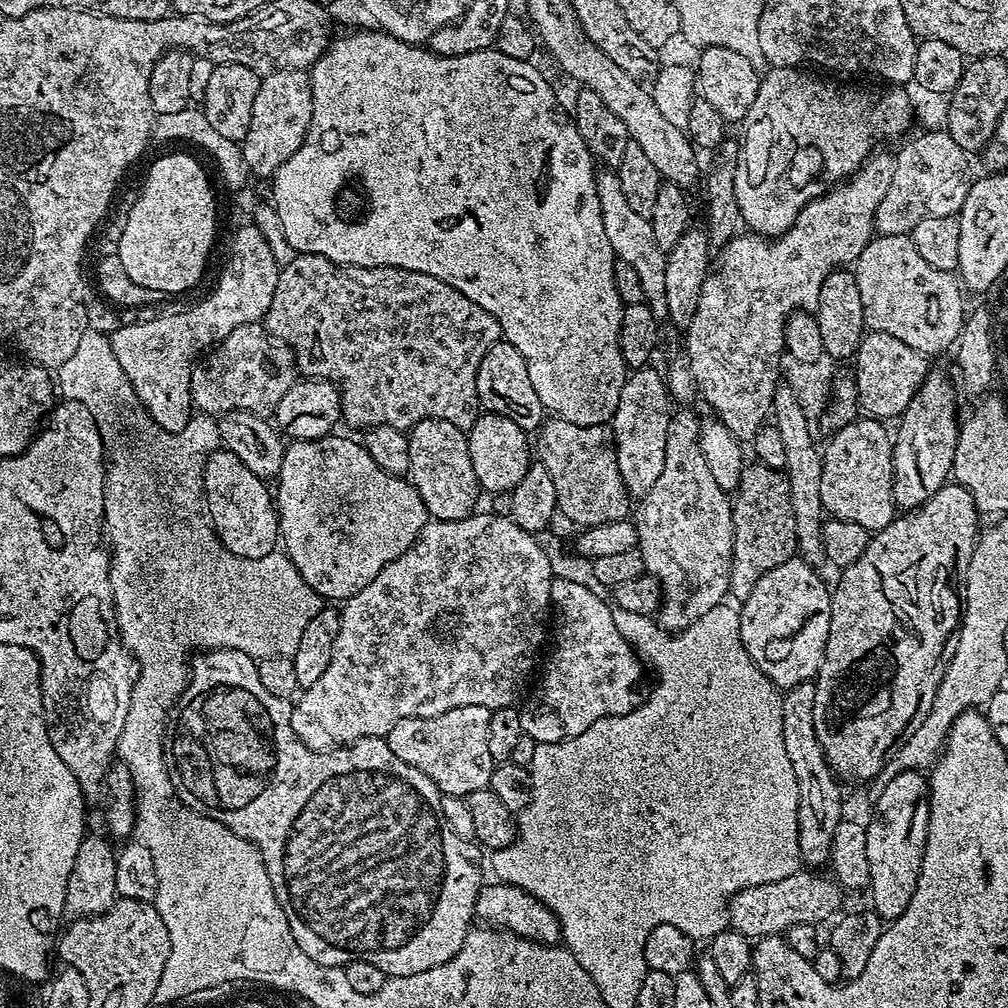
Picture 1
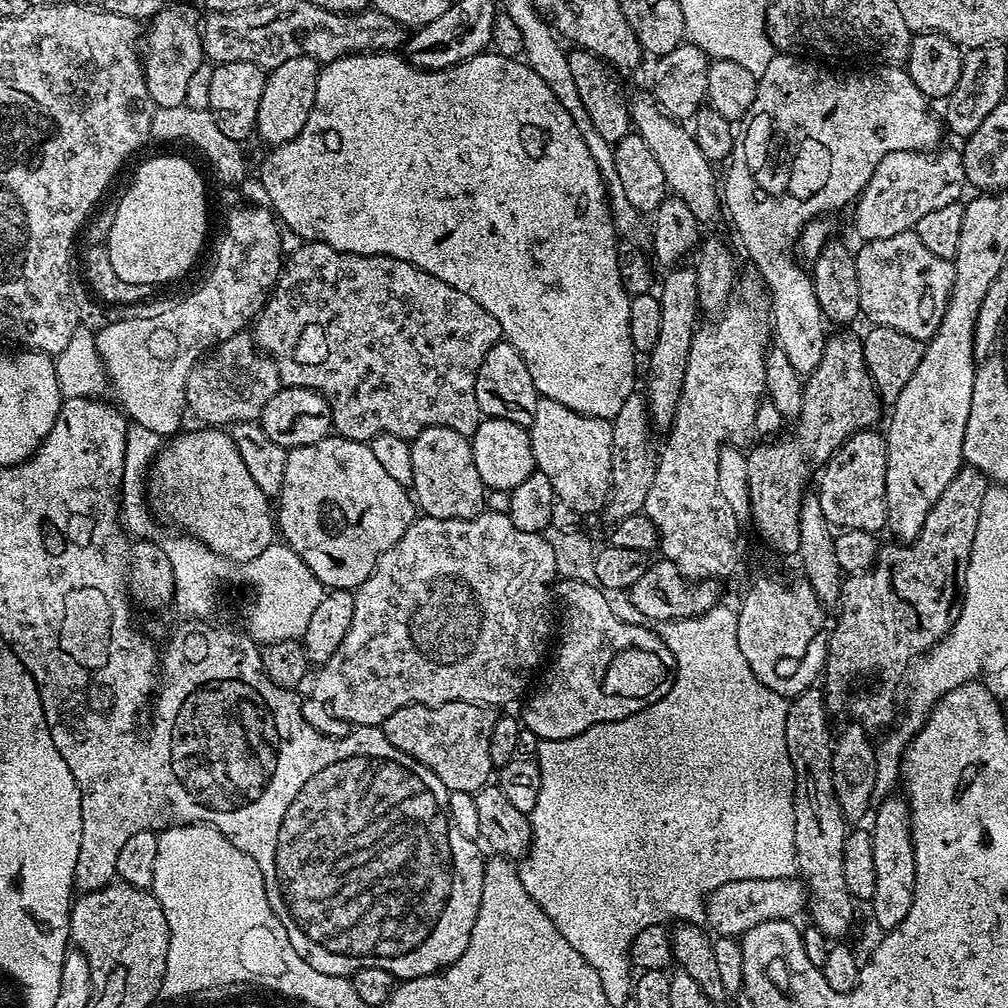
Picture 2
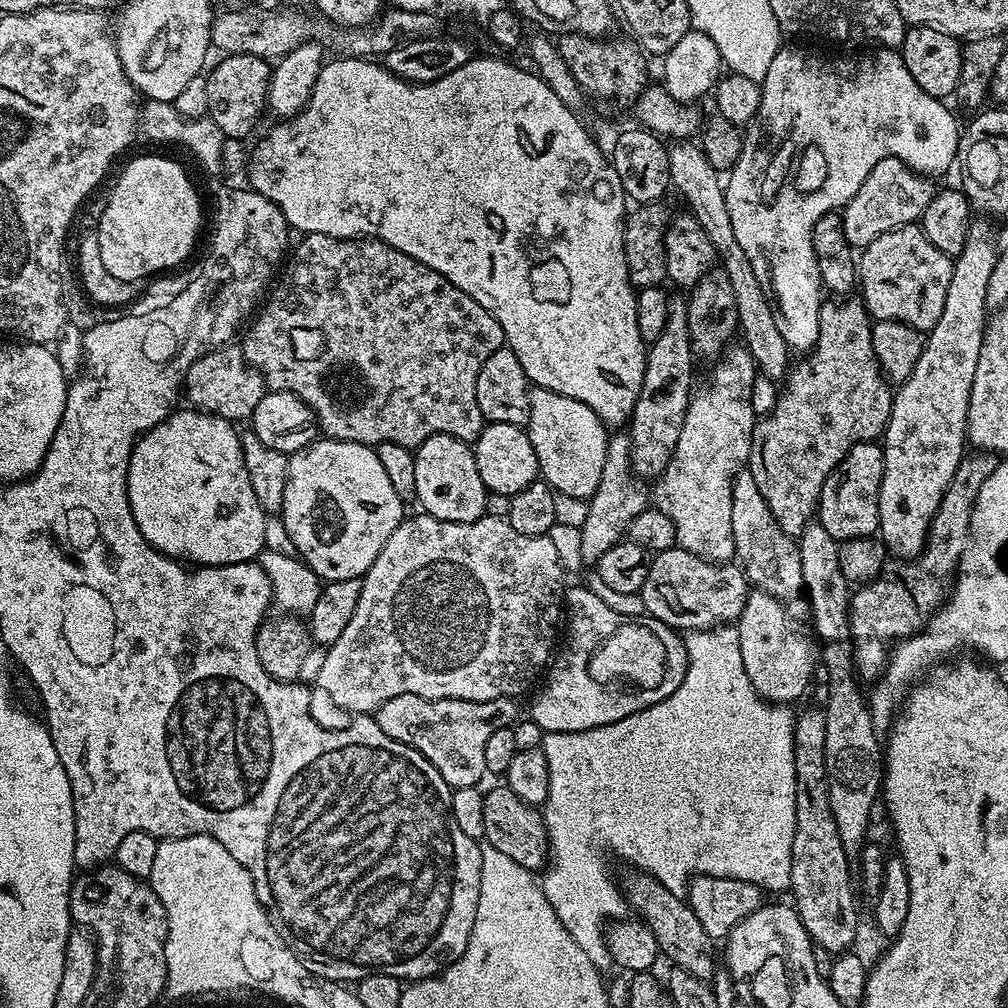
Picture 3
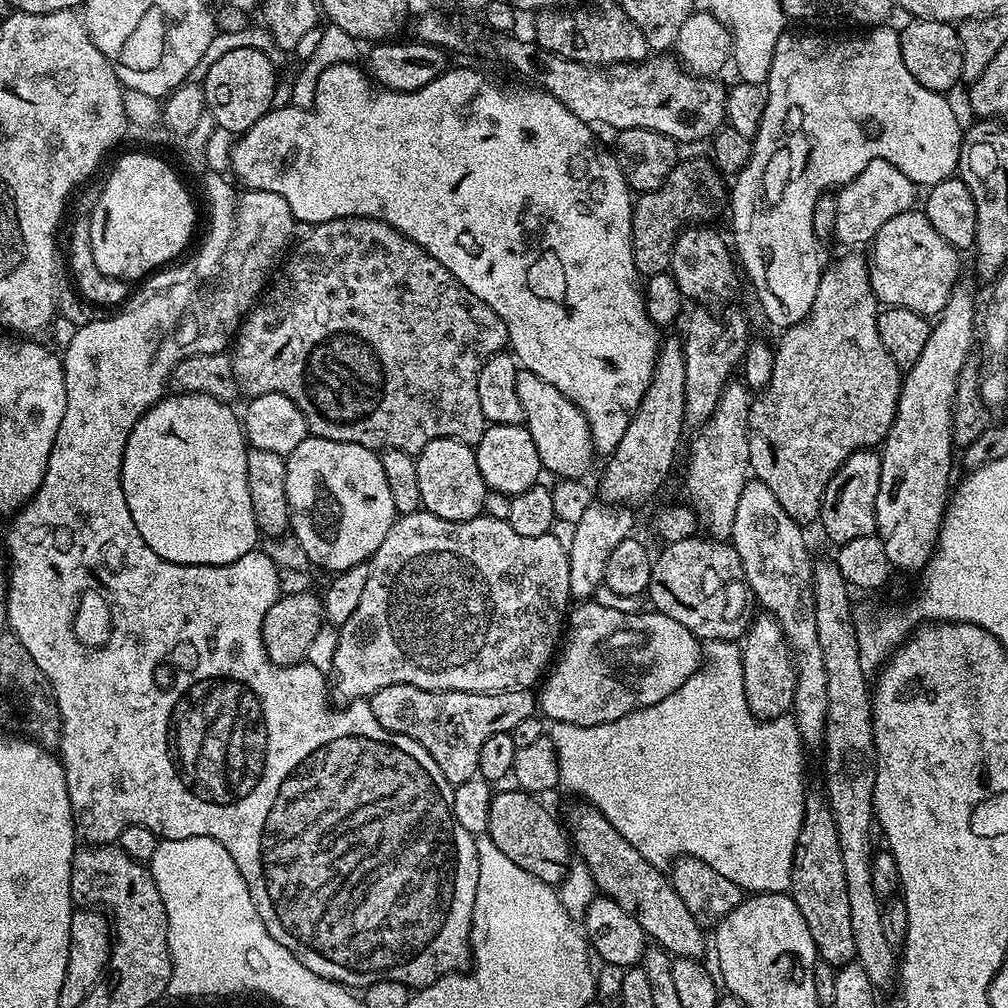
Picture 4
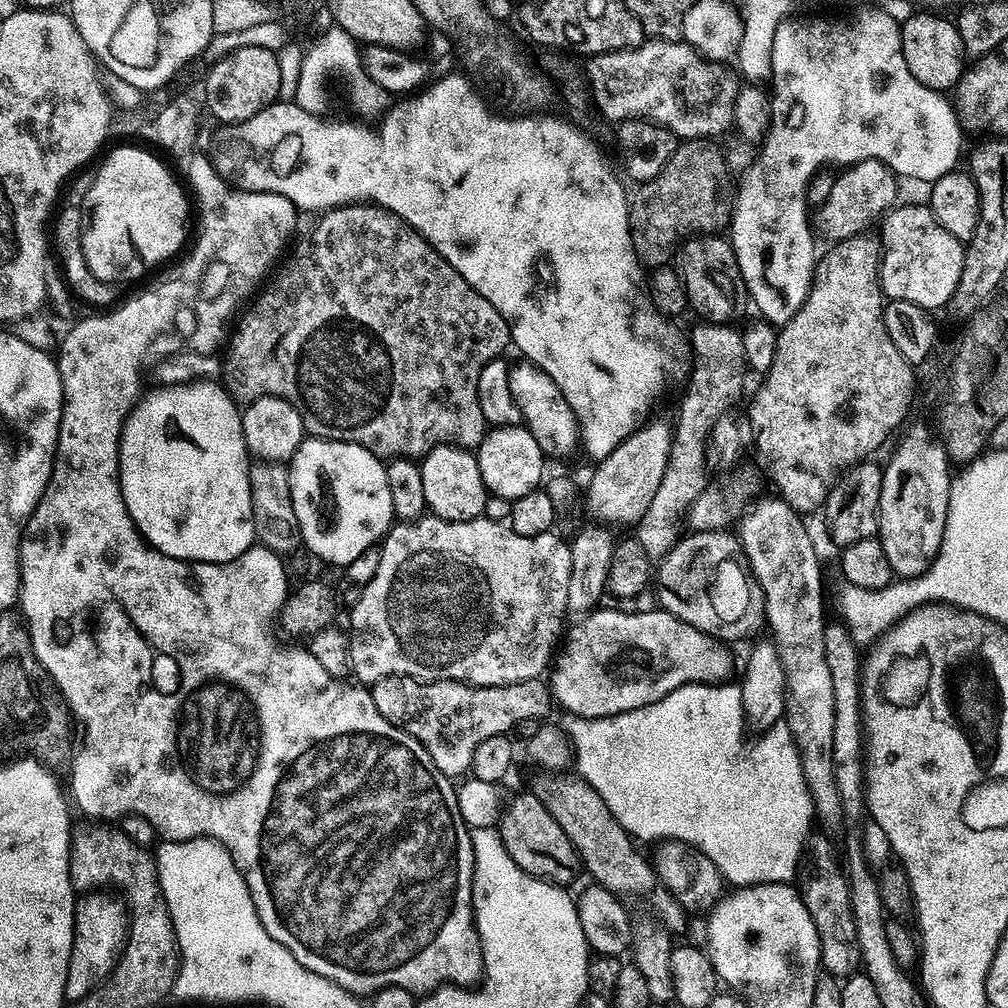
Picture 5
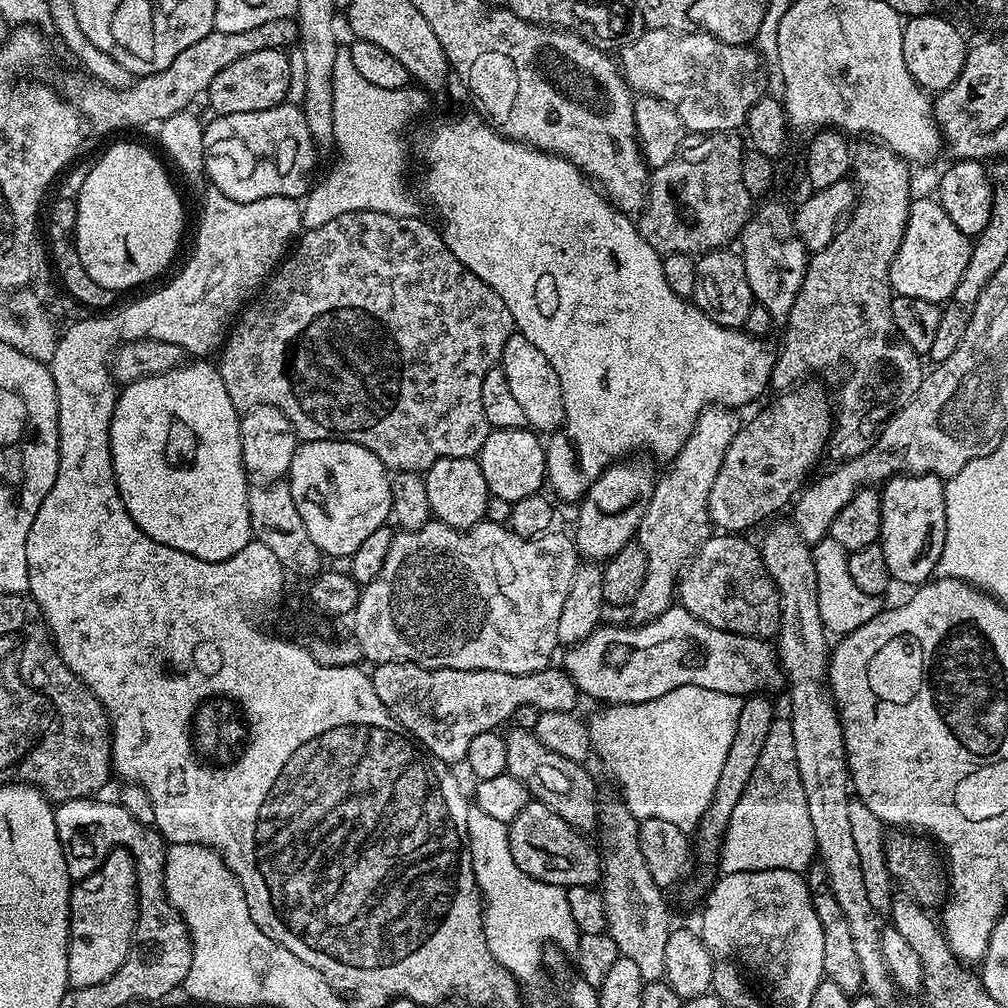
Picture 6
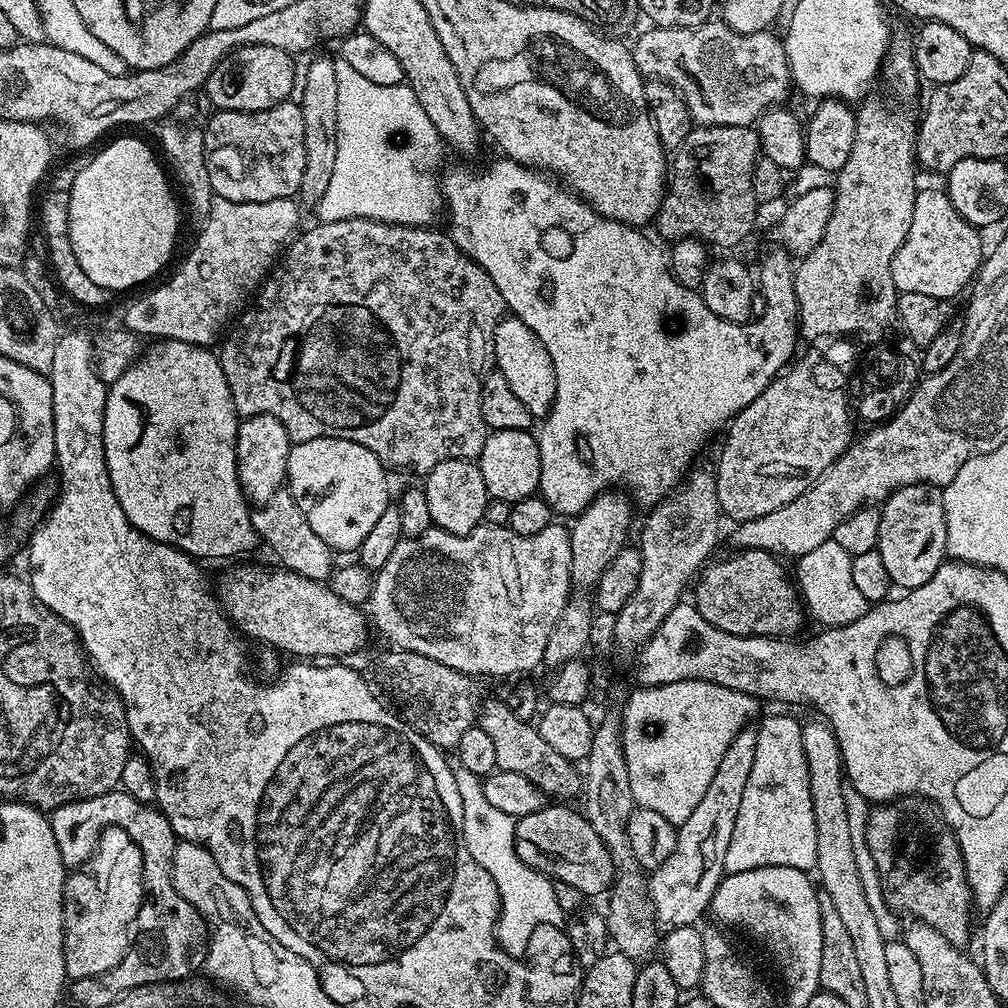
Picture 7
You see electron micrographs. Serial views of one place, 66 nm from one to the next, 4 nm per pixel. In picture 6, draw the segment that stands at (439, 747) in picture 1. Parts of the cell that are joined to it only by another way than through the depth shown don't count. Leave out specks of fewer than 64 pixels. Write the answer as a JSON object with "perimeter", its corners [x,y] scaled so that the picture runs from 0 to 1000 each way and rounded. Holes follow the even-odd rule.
{"perimeter":[[[392,655],[391,657],[383,657],[382,659],[374,659],[368,664],[369,680],[371,681],[371,688],[375,688],[375,692],[379,692],[379,700],[383,700],[383,704],[388,710],[396,716],[397,719],[404,724],[405,729],[410,731],[417,741],[426,746],[428,750],[434,750],[439,758],[452,760],[452,757],[463,755],[464,745],[466,744],[466,736],[470,732],[470,728],[482,728],[483,726],[495,723],[495,718],[504,718],[508,713],[510,704],[514,704],[518,700],[526,700],[534,703],[535,706],[571,706],[573,700],[571,697],[577,694],[577,691],[570,683],[567,682],[567,676],[563,674],[563,668],[556,661],[545,661],[527,667],[526,669],[498,669],[492,665],[446,665],[445,663],[420,663],[411,657],[403,657],[402,655]]]}

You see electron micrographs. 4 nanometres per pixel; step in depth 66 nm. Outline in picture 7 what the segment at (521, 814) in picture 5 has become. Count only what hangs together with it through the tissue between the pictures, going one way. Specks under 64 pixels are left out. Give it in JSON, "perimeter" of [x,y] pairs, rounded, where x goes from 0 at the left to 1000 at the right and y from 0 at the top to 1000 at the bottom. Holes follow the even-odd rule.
{"perimeter":[[[548,796],[530,808],[515,811],[512,815],[512,846],[522,859],[543,867],[549,874],[557,873],[580,891],[594,885],[602,886],[611,872],[611,860],[601,835],[593,831],[590,820],[580,812],[578,805],[571,806],[560,796]]]}

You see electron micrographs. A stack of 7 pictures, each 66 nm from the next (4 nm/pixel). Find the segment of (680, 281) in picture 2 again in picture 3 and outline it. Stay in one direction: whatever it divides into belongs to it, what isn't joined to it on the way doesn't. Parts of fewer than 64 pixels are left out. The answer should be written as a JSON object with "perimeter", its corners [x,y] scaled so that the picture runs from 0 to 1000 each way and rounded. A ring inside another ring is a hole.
{"perimeter":[[[668,297],[663,304],[657,331],[653,331],[649,340],[642,342],[637,387],[625,414],[627,466],[636,474],[654,473],[669,450],[669,442],[673,442],[673,431],[677,431],[677,419],[688,388],[687,356],[683,304],[678,297]]]}

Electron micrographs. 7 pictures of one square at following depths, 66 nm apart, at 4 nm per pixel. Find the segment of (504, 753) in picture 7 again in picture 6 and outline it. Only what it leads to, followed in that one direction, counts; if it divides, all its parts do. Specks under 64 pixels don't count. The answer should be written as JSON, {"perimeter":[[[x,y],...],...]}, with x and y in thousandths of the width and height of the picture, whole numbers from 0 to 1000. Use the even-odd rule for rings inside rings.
{"perimeter":[[[513,721],[507,725],[500,730],[503,769],[514,772],[514,776],[524,781],[524,789],[529,795],[542,799],[572,825],[590,826],[593,821],[591,809],[595,800],[591,790],[591,774],[579,763],[580,759],[573,754],[558,752],[558,748],[550,748],[550,744],[538,740],[531,725]]]}

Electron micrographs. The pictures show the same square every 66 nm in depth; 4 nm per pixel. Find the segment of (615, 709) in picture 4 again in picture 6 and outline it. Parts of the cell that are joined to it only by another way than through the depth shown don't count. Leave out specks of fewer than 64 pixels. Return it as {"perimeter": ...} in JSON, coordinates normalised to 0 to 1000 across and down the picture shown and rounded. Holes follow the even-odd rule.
{"perimeter":[[[668,601],[648,615],[632,618],[631,623],[602,623],[596,621],[577,637],[566,640],[558,656],[558,662],[567,676],[567,682],[576,691],[596,694],[596,699],[636,698],[657,688],[665,688],[673,681],[696,681],[700,685],[712,685],[712,688],[724,688],[741,692],[747,688],[766,688],[769,683],[777,684],[780,668],[774,661],[772,647],[761,634],[749,631],[733,631],[706,619],[688,613],[681,604]]]}

